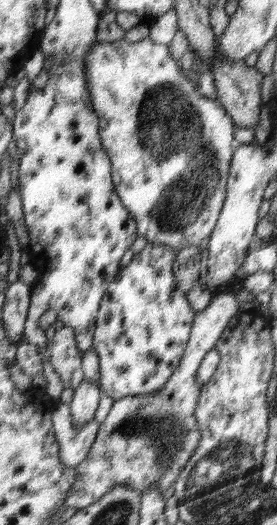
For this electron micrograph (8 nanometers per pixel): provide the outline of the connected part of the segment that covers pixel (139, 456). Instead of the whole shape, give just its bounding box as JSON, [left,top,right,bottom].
[62,292,239,509]

